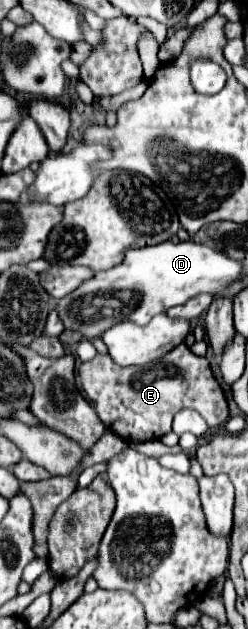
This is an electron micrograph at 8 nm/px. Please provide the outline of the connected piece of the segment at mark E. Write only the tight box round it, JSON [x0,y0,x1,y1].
[78,343,228,443]

